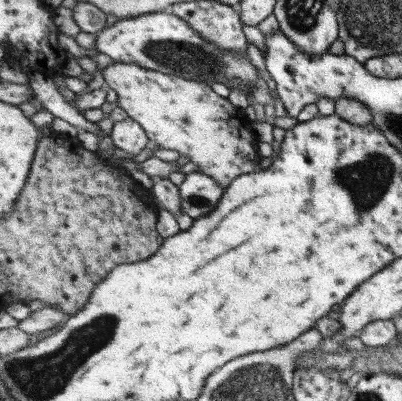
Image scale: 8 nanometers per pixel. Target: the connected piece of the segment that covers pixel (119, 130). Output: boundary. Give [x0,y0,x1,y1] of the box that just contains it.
[110,116,151,155]

